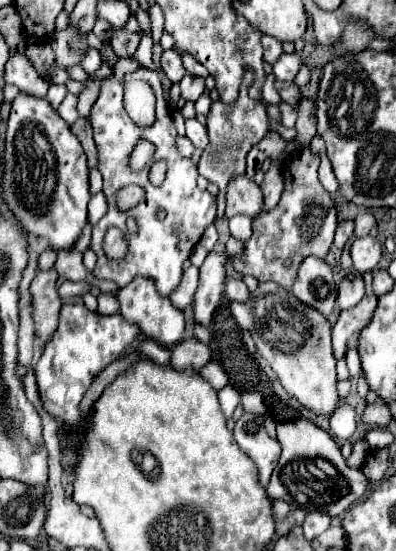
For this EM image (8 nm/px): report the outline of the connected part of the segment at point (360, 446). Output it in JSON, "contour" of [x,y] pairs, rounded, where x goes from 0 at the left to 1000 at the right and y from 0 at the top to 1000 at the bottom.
{"contour":[[[919,799],[894,802],[894,817],[889,817],[889,828],[879,831],[879,842],[889,842],[889,846],[909,846],[909,842],[919,838],[929,817],[934,817],[934,813],[929,813],[929,806],[924,806]]]}

